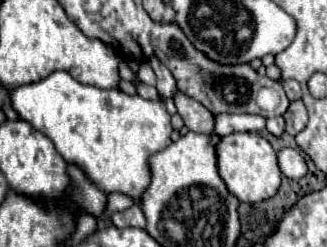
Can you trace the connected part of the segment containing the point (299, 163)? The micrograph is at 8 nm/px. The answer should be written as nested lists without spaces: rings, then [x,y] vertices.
[[[285,147],[277,155],[279,155],[279,167],[289,179],[301,179],[307,175],[307,163],[299,149]]]

